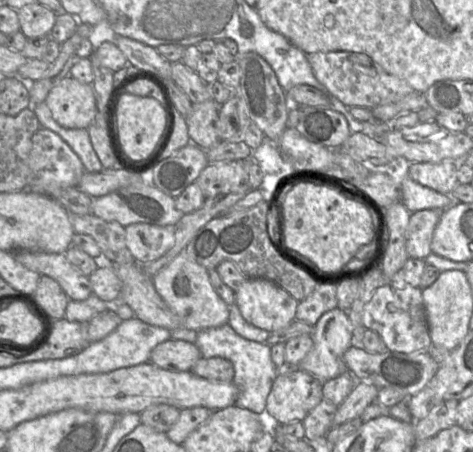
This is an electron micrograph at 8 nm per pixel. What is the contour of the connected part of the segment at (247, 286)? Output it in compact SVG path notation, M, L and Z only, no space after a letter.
M247 278L235 291L235 304L251 325L269 333L284 329L293 322L298 301L274 282Z

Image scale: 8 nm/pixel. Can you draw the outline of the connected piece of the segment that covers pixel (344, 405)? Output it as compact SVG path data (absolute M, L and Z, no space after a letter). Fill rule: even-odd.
M357 381L349 396L338 406L333 426L360 417L365 408L376 400L378 391L379 388L371 383Z

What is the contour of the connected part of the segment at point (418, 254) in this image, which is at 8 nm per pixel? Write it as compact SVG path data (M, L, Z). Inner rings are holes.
M426 209L410 214L406 228L406 251L409 258L424 260L432 253L432 237L442 211Z

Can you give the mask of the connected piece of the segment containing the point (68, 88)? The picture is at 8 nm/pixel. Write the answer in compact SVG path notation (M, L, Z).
M66 76L48 93L45 101L53 119L68 129L88 128L97 114L92 84Z

